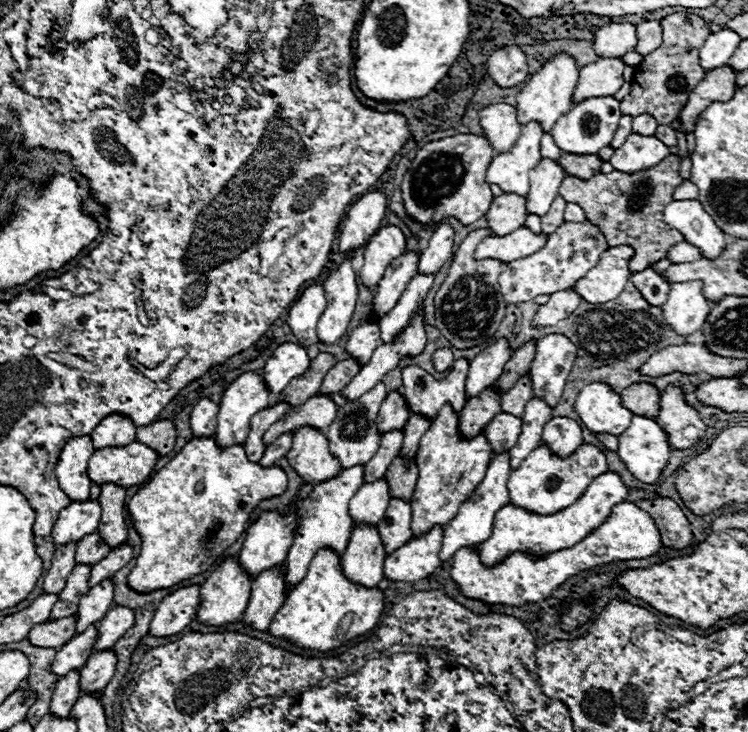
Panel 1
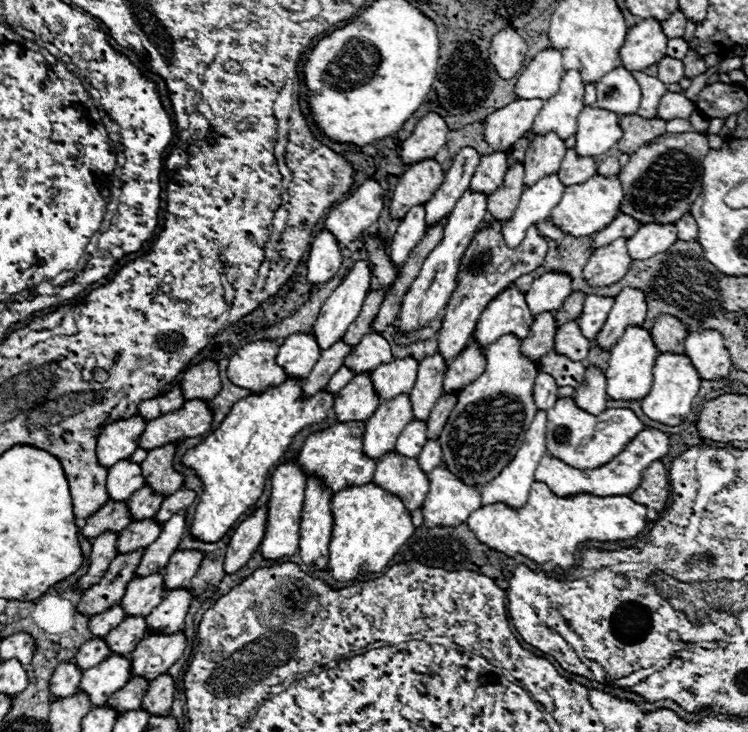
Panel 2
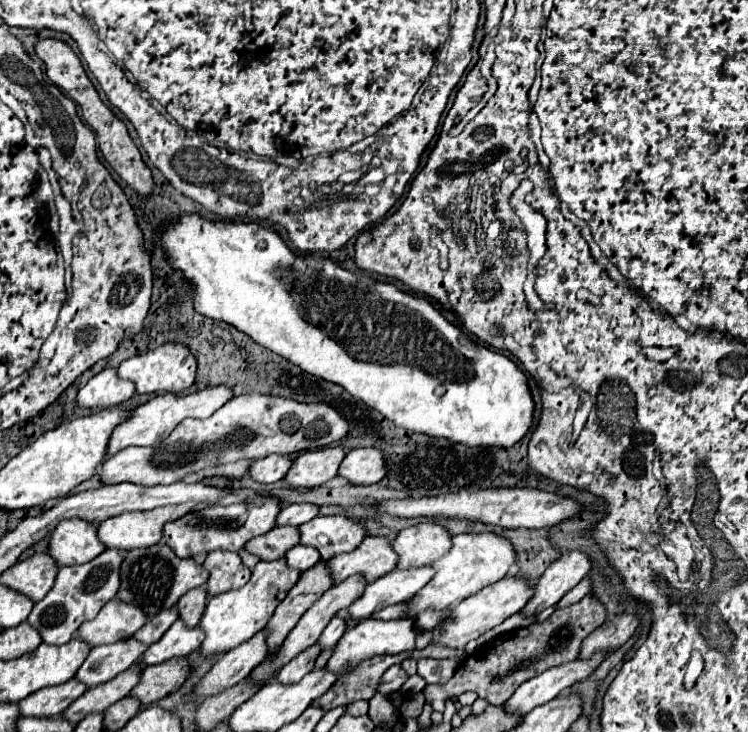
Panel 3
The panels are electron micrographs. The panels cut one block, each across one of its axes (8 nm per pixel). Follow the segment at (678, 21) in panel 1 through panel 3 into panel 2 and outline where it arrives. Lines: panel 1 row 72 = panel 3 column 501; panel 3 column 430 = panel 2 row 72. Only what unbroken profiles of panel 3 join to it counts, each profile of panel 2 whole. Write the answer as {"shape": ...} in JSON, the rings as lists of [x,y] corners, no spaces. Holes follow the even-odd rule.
{"shape":[[[688,50],[682,62],[684,62],[684,76],[686,78],[696,78],[698,74],[704,74],[708,70],[702,56],[698,56],[698,52],[694,52],[694,50]]]}

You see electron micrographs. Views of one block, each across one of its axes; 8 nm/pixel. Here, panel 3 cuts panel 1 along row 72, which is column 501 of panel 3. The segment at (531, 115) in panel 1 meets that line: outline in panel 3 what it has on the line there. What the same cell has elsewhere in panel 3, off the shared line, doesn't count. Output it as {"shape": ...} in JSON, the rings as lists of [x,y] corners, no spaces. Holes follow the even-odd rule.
{"shape":[[[494,532],[456,534],[452,538],[452,548],[448,550],[448,554],[444,554],[438,562],[432,564],[436,570],[434,578],[408,604],[410,618],[416,618],[416,614],[426,608],[436,608],[436,610],[454,608],[458,602],[476,594],[484,586],[490,586],[502,580],[514,562],[516,562],[514,546],[508,542],[508,538],[500,534],[494,534]]]}

